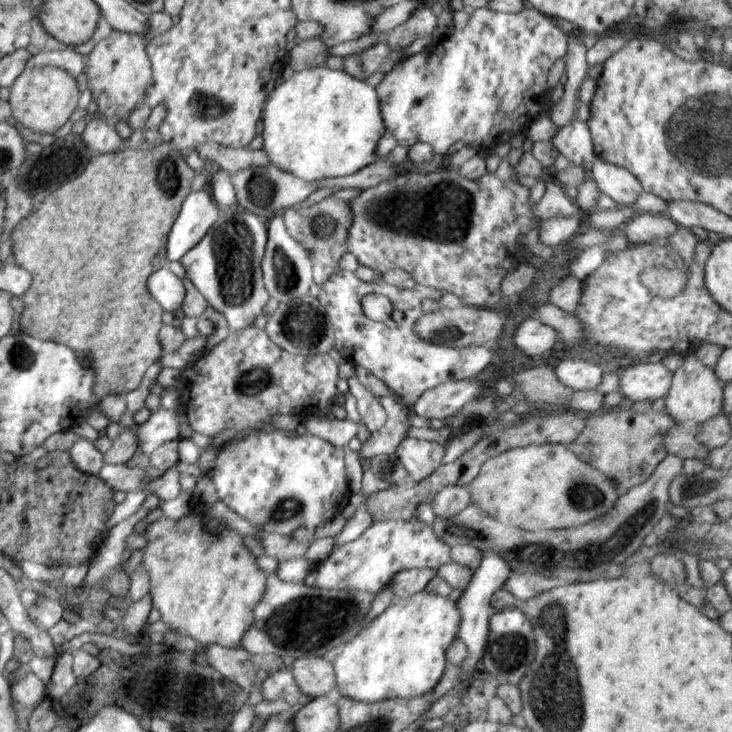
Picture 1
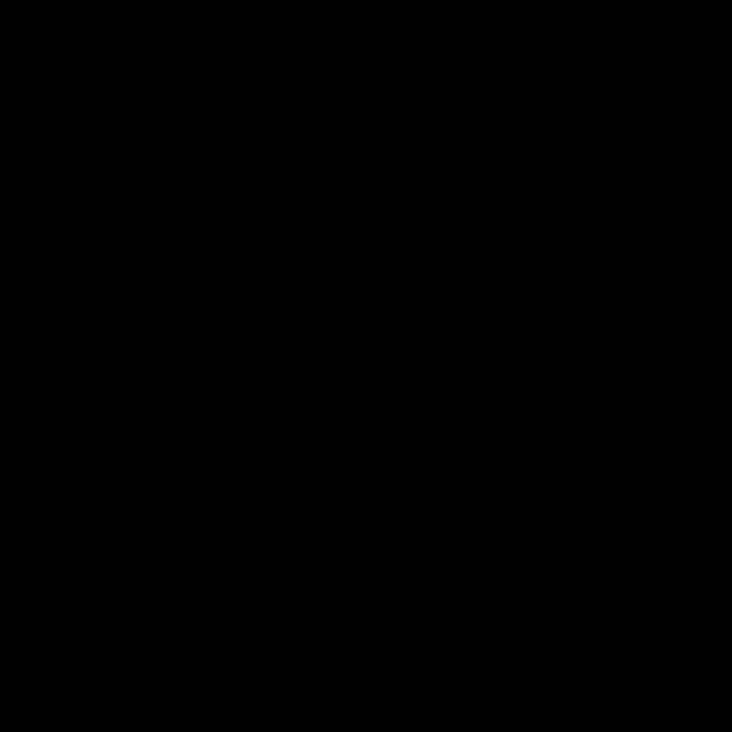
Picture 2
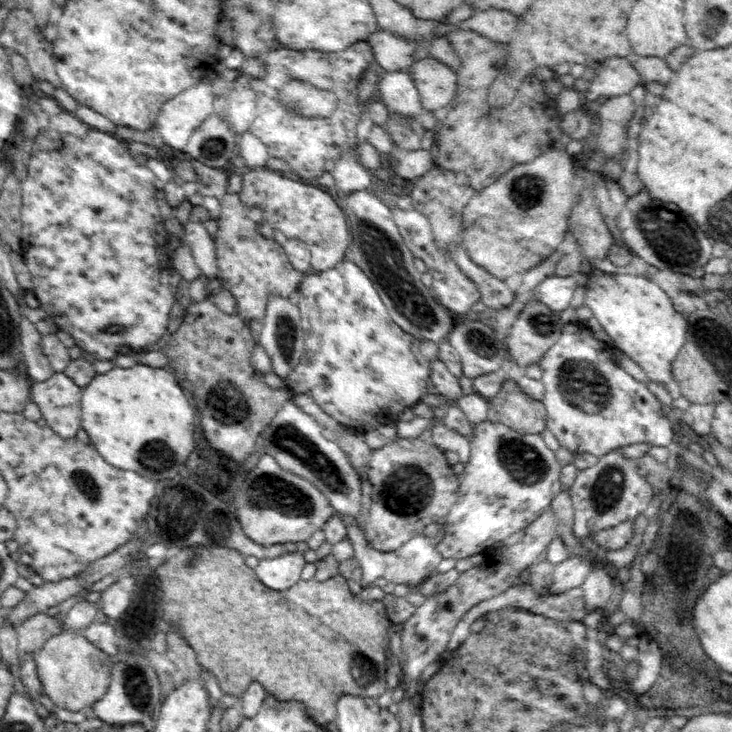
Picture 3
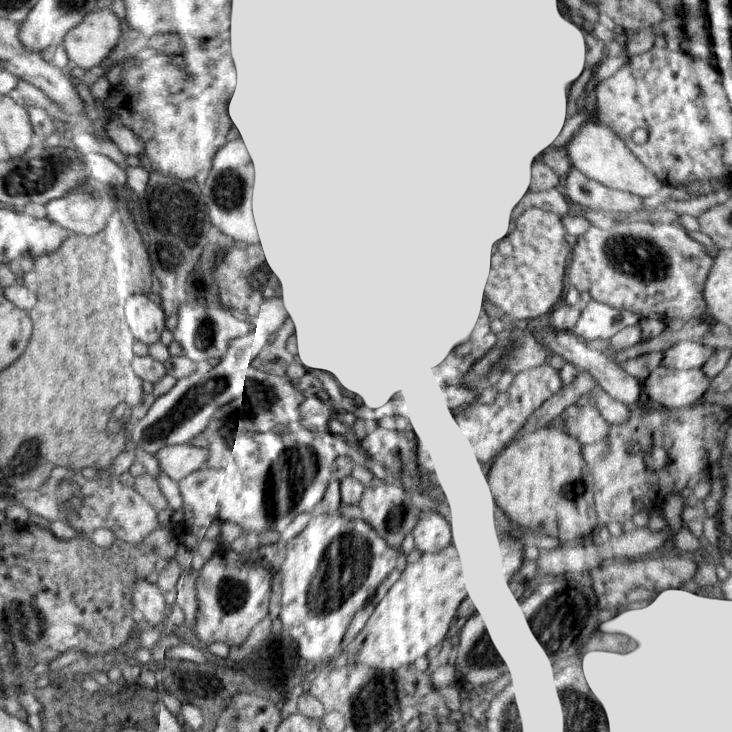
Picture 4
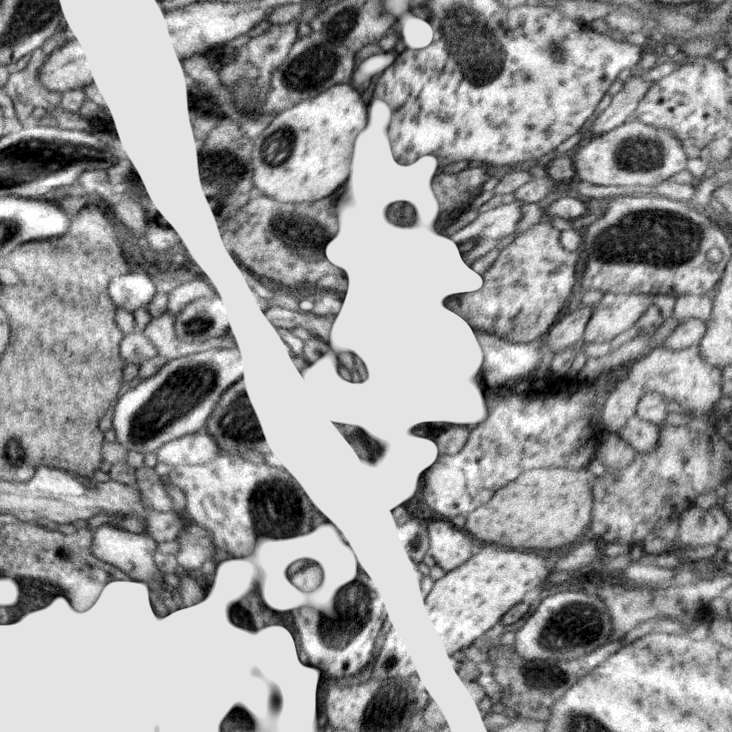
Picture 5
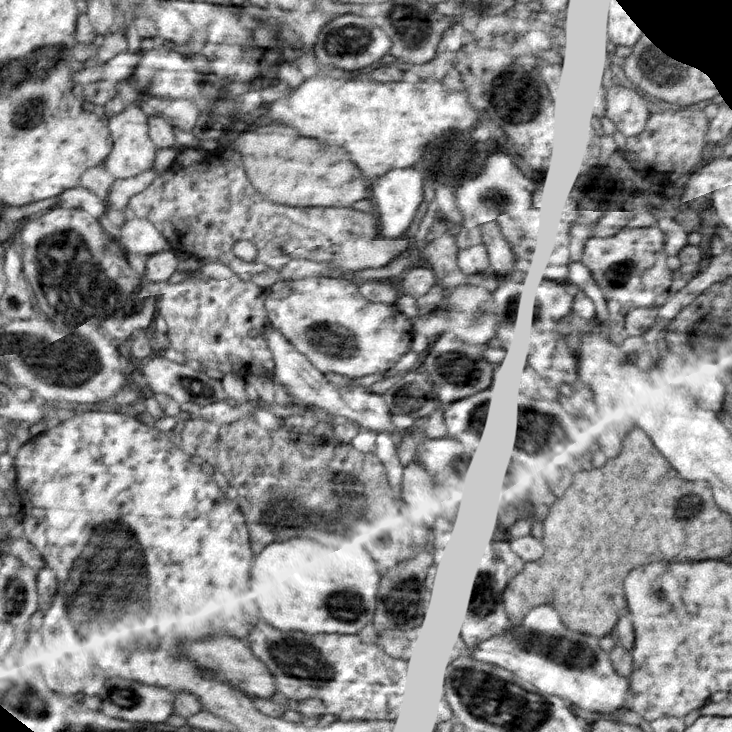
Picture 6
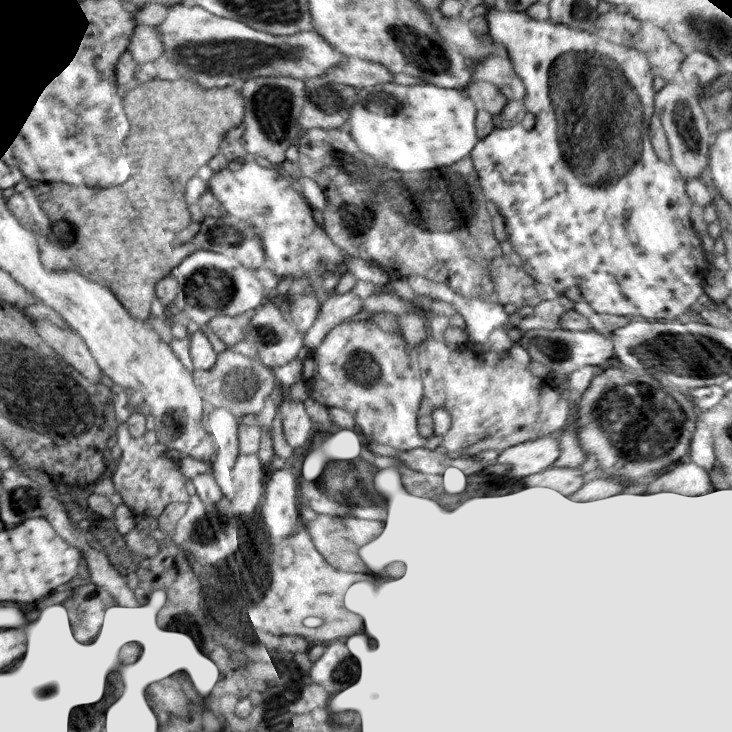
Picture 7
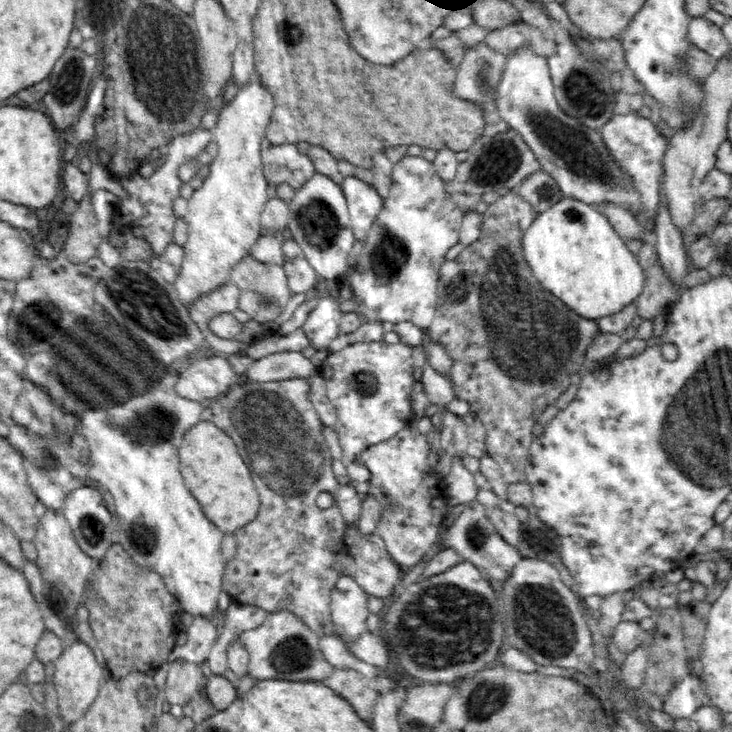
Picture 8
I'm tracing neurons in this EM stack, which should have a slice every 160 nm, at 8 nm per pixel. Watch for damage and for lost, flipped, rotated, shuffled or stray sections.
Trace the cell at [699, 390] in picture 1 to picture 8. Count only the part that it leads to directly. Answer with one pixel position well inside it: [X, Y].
[278, 648]

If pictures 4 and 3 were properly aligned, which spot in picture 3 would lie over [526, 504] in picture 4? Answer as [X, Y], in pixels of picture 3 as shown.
[534, 252]

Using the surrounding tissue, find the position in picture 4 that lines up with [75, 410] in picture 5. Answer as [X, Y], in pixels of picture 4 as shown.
[92, 422]

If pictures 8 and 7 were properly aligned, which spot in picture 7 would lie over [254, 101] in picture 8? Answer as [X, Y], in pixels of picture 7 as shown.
[99, 322]

